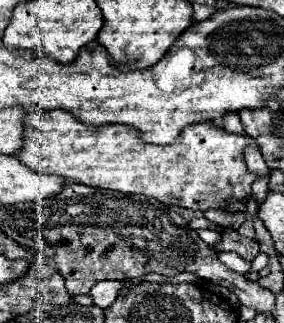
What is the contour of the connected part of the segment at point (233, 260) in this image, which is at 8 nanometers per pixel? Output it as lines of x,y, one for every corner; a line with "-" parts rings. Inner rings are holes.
220,252
218,258
222,260
222,264
226,264
230,270
234,270
238,274
246,274
250,270
250,262
242,260
236,252

